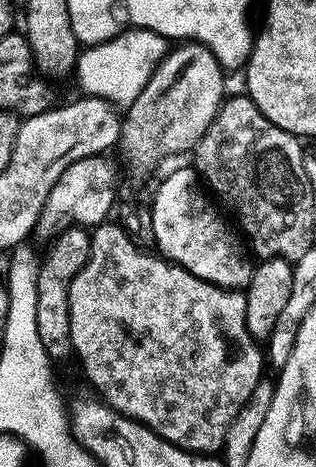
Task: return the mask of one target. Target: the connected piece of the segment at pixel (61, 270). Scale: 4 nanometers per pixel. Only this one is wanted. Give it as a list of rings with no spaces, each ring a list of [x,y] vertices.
[[[73,224],[68,229],[57,234],[51,241],[52,246],[48,255],[41,257],[40,270],[36,274],[36,287],[38,288],[38,340],[46,348],[48,357],[53,360],[64,358],[73,353],[72,341],[70,340],[70,316],[68,315],[68,293],[70,284],[78,272],[90,260],[92,251],[91,233],[83,225]]]

